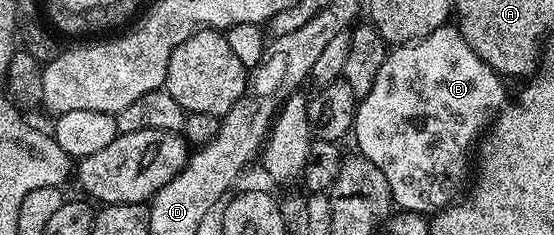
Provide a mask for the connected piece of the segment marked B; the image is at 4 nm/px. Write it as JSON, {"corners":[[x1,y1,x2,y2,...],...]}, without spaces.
{"corners":[[444,25,414,43,396,46,381,65,373,89,355,108,353,140,358,154,363,155,389,181,391,197,396,208,416,213,438,213,460,198,463,178,473,167,473,151,477,141,494,123,496,115,508,102,504,76,481,59,466,44,458,26]]}

